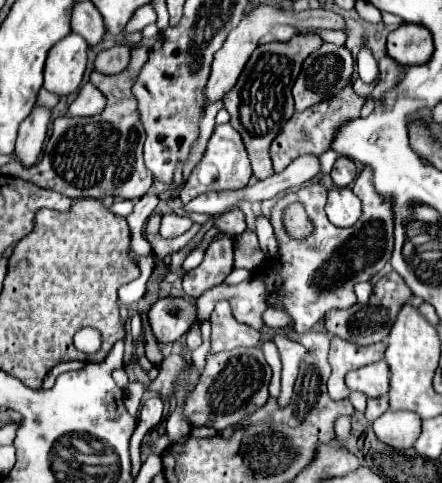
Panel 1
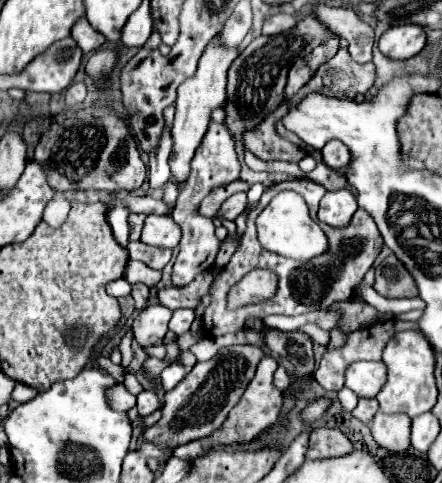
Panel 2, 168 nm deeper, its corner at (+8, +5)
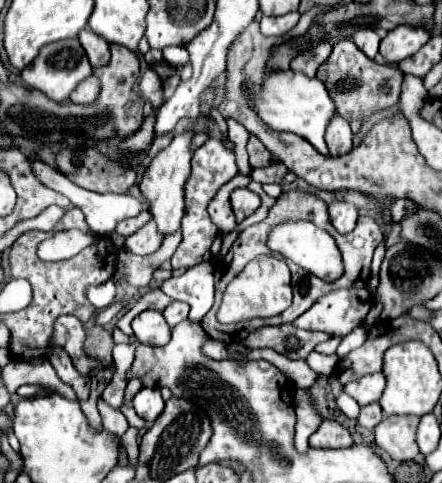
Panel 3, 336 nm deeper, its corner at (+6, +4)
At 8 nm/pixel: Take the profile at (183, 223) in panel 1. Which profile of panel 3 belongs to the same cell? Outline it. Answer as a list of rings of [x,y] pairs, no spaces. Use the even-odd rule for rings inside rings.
[[[148,221],[142,229],[126,237],[124,247],[134,255],[150,255],[154,253],[164,237],[158,237],[158,229],[154,229],[154,221]]]

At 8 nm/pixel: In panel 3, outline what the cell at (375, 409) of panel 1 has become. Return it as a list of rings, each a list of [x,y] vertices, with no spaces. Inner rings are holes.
[[[370,403],[366,407],[360,409],[360,417],[358,423],[366,429],[374,429],[378,423],[382,421],[382,407],[378,403]]]

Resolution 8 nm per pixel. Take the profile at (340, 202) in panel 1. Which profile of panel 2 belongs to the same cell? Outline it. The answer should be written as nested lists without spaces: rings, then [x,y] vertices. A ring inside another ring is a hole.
[[[348,188],[332,190],[332,192],[326,192],[326,196],[322,198],[318,218],[336,228],[348,226],[356,208],[358,208],[358,202]]]

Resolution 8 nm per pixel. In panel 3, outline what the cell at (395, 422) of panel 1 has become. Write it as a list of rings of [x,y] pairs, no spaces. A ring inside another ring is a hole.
[[[416,415],[384,417],[374,429],[376,445],[396,461],[414,459],[418,455],[418,445],[416,445],[418,423],[420,423],[420,417]]]

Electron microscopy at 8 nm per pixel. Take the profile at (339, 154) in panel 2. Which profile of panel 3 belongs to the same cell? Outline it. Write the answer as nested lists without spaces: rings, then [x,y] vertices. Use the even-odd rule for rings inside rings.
[[[334,115],[326,127],[326,143],[328,149],[332,153],[332,157],[340,157],[346,155],[352,149],[352,131],[350,131],[350,123],[344,117]]]

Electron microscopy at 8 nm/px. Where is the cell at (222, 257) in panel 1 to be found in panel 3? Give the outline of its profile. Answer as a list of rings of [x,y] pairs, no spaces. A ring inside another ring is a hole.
[[[210,137],[202,147],[198,147],[192,153],[192,171],[190,171],[190,177],[186,179],[186,185],[184,185],[186,209],[184,209],[184,217],[182,217],[182,241],[180,241],[176,253],[170,259],[172,269],[194,267],[194,265],[198,265],[202,261],[210,261],[212,257],[218,255],[220,243],[222,243],[222,235],[220,235],[218,227],[210,221],[208,203],[214,199],[218,189],[224,183],[228,183],[234,175],[238,175],[234,151],[226,149],[220,139]]]

